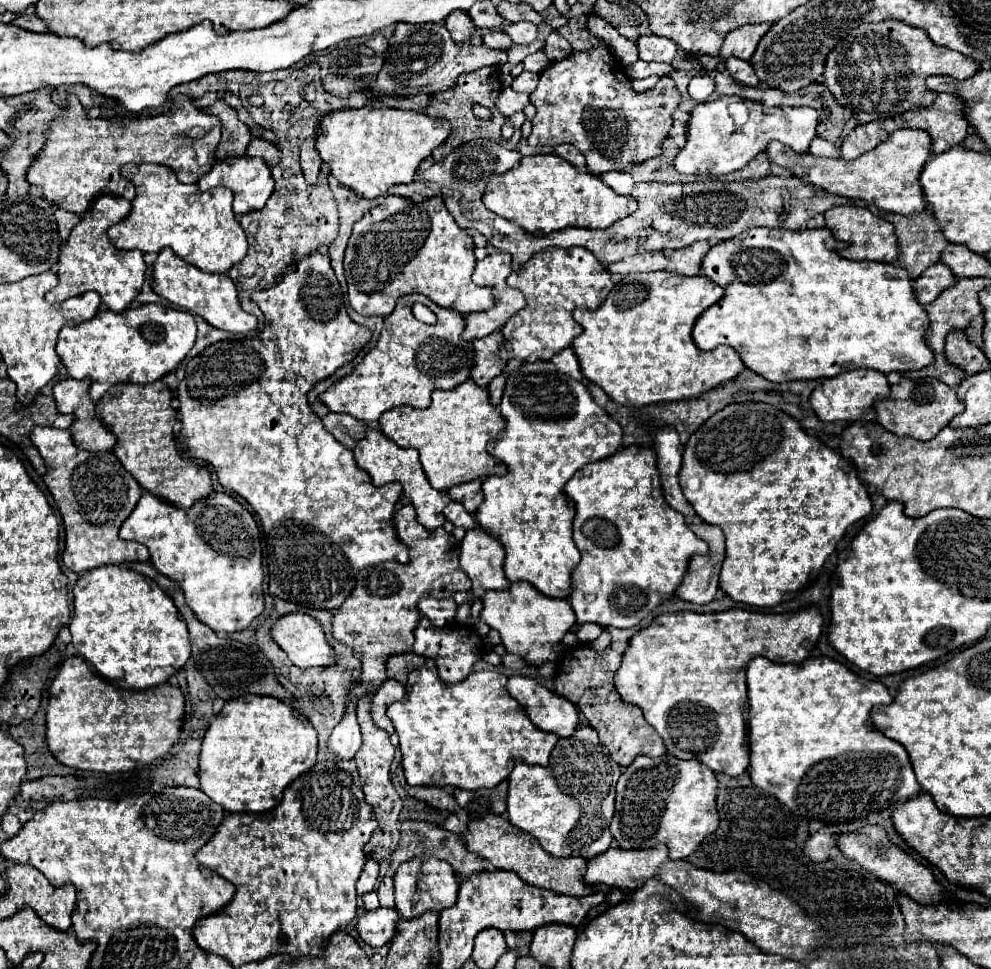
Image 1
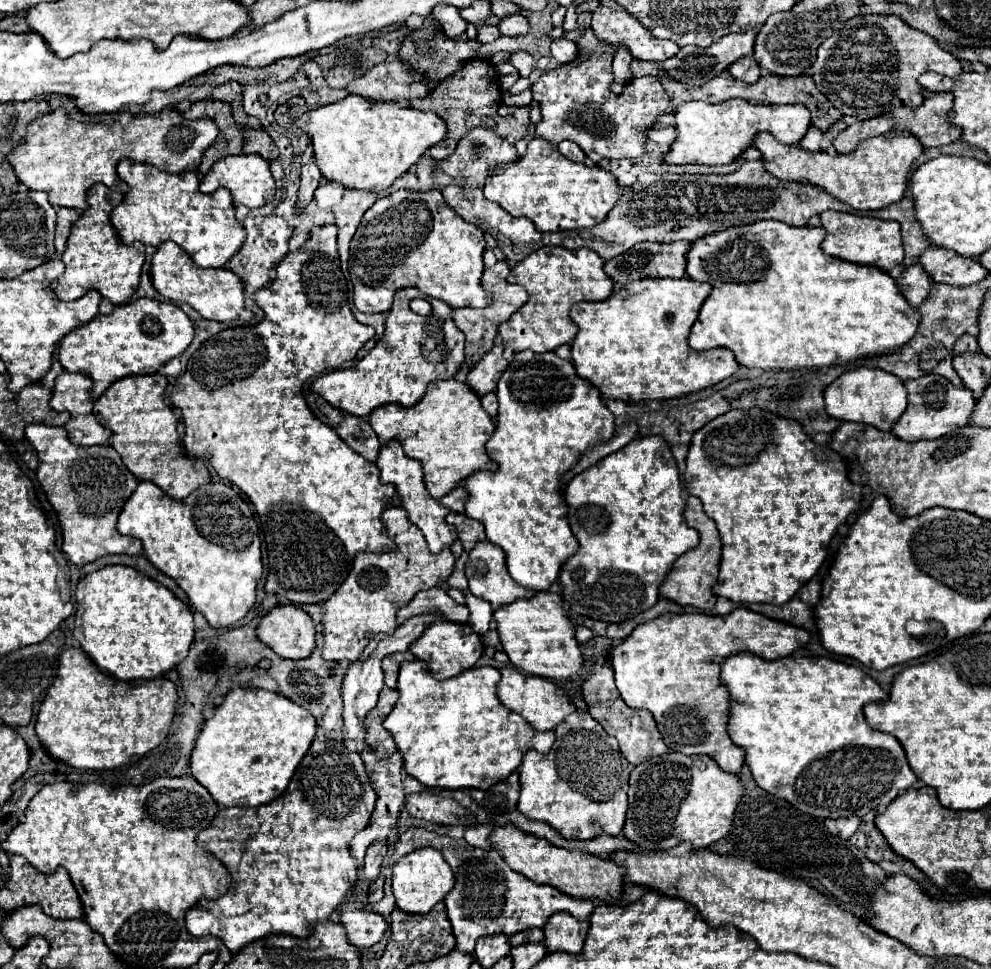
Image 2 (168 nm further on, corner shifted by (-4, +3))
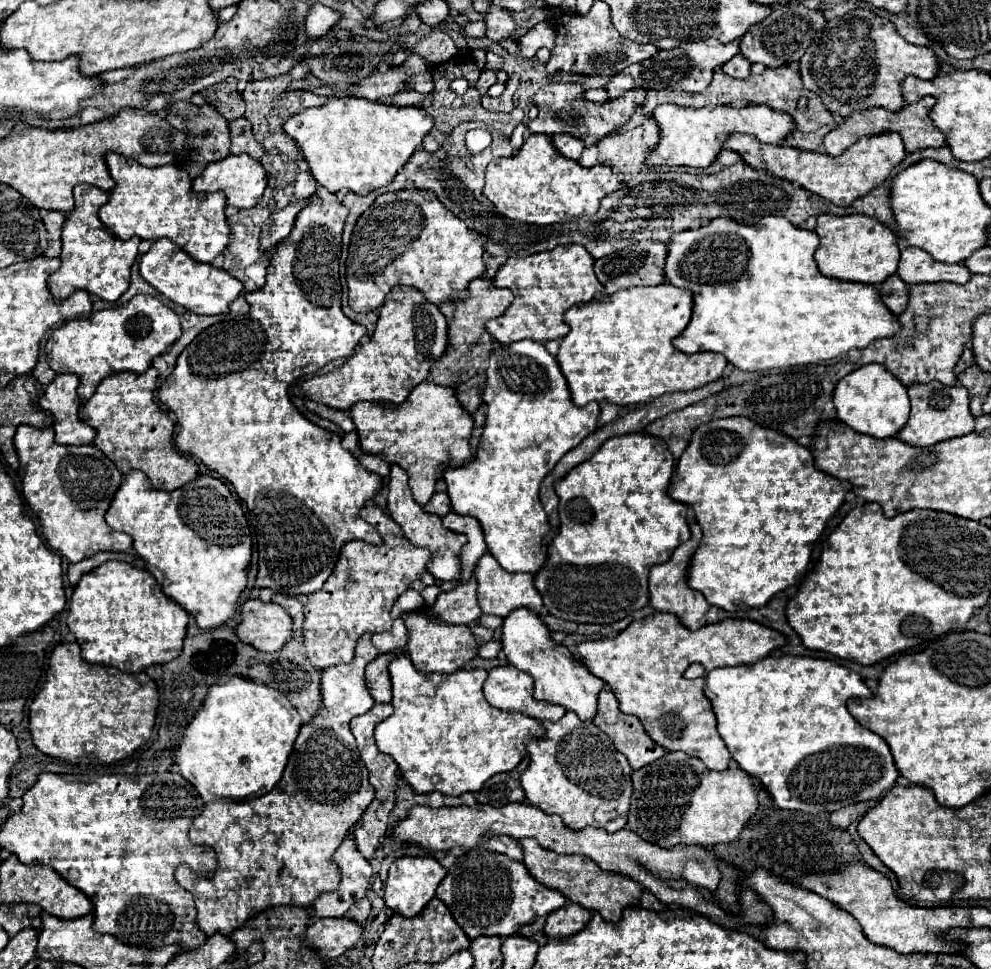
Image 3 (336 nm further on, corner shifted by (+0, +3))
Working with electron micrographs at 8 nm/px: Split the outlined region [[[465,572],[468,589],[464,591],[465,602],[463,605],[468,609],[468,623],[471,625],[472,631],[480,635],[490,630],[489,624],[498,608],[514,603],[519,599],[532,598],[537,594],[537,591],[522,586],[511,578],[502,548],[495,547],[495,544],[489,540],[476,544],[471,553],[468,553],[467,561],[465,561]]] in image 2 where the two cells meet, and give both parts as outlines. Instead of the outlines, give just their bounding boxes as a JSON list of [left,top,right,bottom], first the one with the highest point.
[[465,540,537,613],[463,589,493,635]]

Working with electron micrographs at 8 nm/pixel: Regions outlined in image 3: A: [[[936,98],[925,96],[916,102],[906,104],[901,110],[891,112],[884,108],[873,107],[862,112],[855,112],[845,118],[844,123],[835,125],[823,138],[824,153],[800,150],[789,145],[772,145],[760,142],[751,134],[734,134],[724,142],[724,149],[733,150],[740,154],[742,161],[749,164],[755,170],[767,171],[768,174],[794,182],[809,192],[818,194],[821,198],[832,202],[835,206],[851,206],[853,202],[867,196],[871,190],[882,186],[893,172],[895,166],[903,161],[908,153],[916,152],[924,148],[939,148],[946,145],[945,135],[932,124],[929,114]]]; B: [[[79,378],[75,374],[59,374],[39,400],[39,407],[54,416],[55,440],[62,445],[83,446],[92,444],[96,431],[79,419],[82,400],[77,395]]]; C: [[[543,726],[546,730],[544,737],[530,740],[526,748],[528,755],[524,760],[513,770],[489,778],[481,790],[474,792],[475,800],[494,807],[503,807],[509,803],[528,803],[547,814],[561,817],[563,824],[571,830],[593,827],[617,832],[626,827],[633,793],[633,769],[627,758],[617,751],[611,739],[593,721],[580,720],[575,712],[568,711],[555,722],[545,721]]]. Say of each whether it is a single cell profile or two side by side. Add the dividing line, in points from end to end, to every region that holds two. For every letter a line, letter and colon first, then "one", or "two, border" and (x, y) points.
A: two, border (908, 152), (896, 131), (886, 131), (861, 136), (838, 155), (824, 153)
B: one
C: two, border (527, 756), (526, 767), (518, 778), (526, 802)

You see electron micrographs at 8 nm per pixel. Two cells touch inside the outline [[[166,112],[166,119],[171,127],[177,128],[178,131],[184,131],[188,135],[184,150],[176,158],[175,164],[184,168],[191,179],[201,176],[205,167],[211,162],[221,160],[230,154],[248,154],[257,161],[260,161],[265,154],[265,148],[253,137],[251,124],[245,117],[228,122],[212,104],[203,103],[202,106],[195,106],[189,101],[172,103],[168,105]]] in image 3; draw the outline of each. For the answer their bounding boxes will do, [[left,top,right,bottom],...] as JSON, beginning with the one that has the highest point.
[[166,101,231,179],[229,117,265,161]]

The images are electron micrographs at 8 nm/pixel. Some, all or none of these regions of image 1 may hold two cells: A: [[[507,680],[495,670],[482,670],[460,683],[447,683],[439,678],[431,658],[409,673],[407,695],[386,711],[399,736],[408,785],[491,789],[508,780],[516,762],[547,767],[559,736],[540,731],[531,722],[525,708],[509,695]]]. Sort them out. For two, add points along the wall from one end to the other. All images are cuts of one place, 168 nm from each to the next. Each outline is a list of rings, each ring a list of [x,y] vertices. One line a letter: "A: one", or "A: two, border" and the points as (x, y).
A: one

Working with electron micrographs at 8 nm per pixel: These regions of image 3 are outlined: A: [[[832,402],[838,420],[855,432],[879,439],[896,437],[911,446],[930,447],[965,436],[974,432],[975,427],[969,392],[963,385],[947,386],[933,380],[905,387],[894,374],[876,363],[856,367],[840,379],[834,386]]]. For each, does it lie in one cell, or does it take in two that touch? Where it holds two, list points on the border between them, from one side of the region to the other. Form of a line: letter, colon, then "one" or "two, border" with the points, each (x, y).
A: two, border (907, 387), (909, 415), (895, 434), (896, 436)

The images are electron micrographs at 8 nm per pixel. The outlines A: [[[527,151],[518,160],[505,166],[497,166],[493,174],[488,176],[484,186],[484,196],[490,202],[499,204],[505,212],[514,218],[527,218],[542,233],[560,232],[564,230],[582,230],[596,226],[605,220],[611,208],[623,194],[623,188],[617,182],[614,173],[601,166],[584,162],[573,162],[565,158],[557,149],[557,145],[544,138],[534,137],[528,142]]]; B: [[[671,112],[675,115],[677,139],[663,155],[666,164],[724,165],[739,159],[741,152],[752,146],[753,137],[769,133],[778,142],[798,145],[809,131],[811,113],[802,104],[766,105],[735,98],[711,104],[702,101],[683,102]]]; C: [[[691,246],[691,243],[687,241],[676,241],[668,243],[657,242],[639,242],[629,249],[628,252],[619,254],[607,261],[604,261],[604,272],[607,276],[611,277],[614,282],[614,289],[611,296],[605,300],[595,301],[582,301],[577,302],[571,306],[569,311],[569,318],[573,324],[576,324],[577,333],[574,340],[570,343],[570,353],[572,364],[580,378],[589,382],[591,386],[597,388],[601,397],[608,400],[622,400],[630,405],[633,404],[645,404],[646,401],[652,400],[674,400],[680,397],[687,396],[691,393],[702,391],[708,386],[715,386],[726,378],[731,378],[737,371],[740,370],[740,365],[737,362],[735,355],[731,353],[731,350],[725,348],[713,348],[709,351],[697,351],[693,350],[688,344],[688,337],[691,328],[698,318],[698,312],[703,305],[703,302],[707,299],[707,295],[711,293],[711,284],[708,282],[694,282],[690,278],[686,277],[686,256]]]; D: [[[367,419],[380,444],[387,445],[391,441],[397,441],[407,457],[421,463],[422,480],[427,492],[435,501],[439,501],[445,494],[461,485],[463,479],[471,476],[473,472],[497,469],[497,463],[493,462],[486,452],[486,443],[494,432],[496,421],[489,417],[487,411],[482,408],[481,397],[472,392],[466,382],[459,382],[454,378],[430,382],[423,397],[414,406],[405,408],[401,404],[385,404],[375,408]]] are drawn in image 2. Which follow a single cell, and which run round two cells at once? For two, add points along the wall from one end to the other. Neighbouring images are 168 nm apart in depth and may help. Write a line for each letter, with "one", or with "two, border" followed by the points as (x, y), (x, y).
A: one
B: one
C: two, border (685, 277), (641, 278), (633, 280), (615, 290)
D: one

